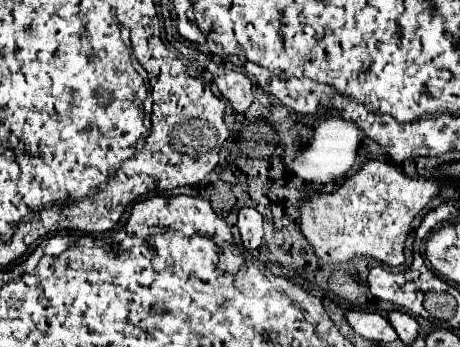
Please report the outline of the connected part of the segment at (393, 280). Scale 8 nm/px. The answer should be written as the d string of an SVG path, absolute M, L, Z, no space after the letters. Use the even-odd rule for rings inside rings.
M372 268L368 272L368 288L370 288L372 296L378 300L388 300L394 306L404 308L406 312L434 320L422 306L424 292L416 290L414 282L408 282L404 278L404 274L394 274L384 268Z

